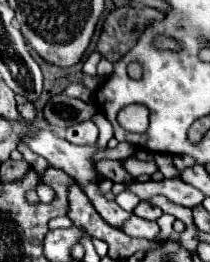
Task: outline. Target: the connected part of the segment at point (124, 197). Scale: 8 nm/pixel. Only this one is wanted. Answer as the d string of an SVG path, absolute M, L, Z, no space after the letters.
M120 192L118 196L116 196L116 204L120 206L120 208L124 208L124 210L128 210L128 212L132 212L134 208L136 208L136 204L140 202L140 198L136 196L136 194L132 194L132 192Z

